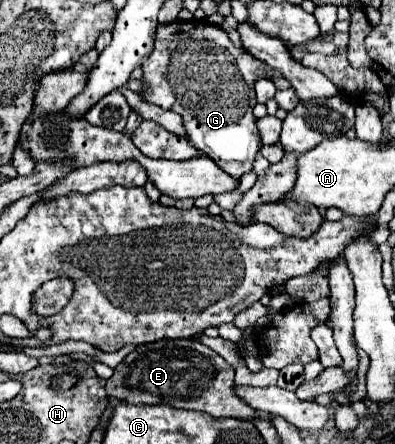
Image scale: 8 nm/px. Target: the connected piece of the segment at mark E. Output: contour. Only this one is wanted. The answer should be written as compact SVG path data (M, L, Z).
M159 340L151 344L137 346L121 364L115 366L113 376L107 380L107 396L115 400L123 400L129 404L169 404L173 408L181 410L197 410L211 414L215 418L227 416L227 418L241 418L241 420L253 420L255 410L249 408L243 400L239 400L233 392L233 376L235 370L211 348L203 346L195 340Z

